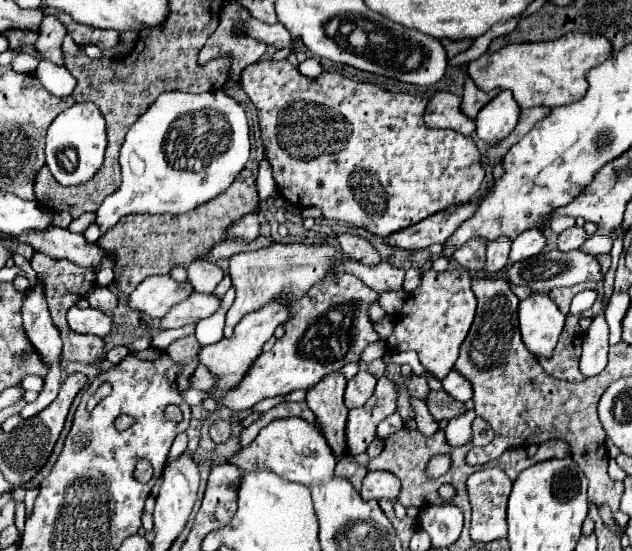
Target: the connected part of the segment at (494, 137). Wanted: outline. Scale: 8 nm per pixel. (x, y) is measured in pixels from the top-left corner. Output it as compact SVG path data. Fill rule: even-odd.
M500 91L476 117L476 135L482 141L498 143L510 135L520 117L520 107L510 91Z

